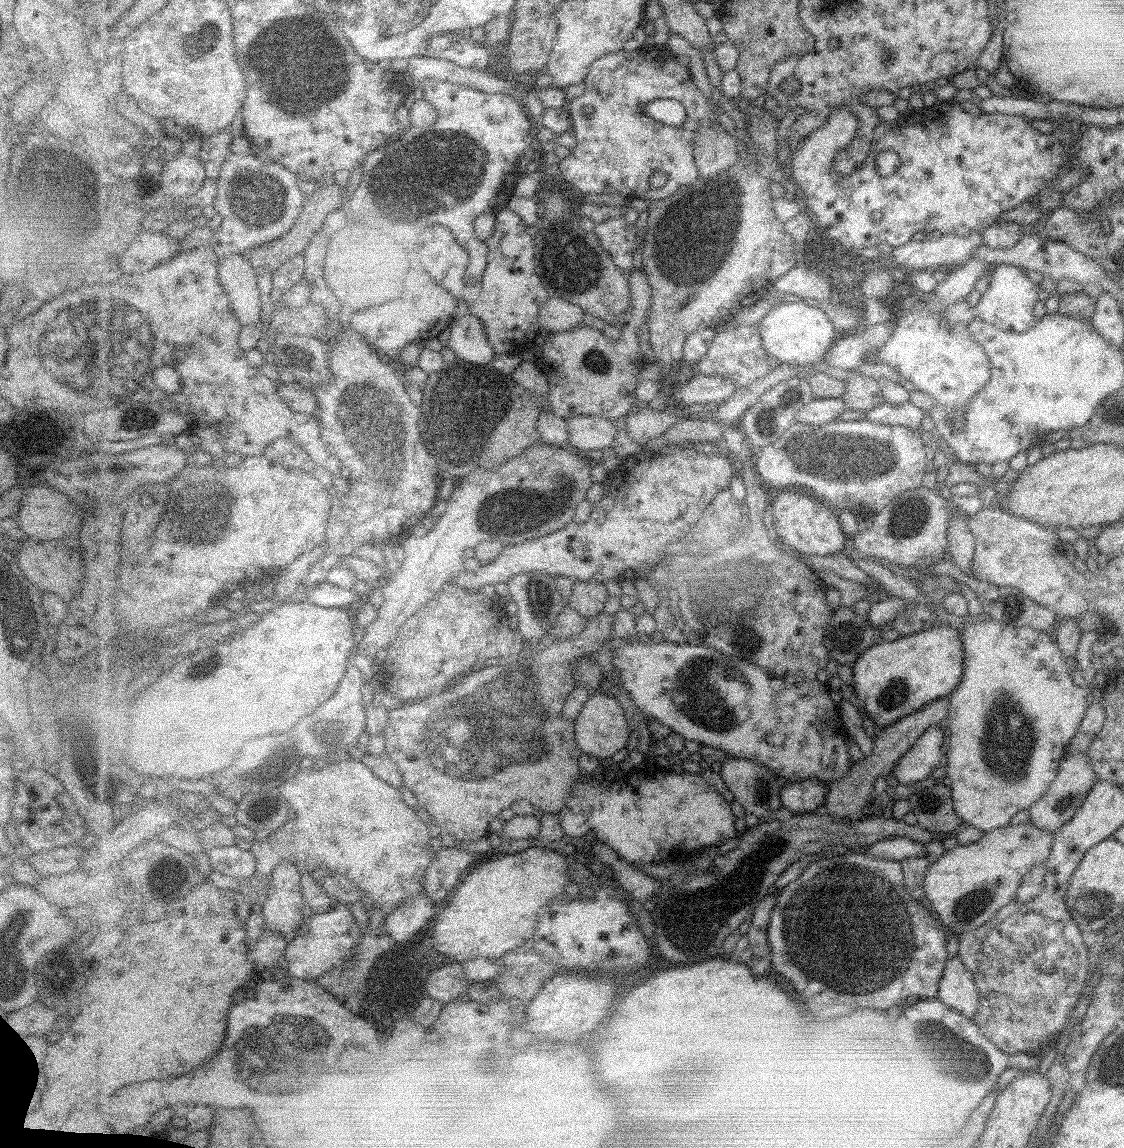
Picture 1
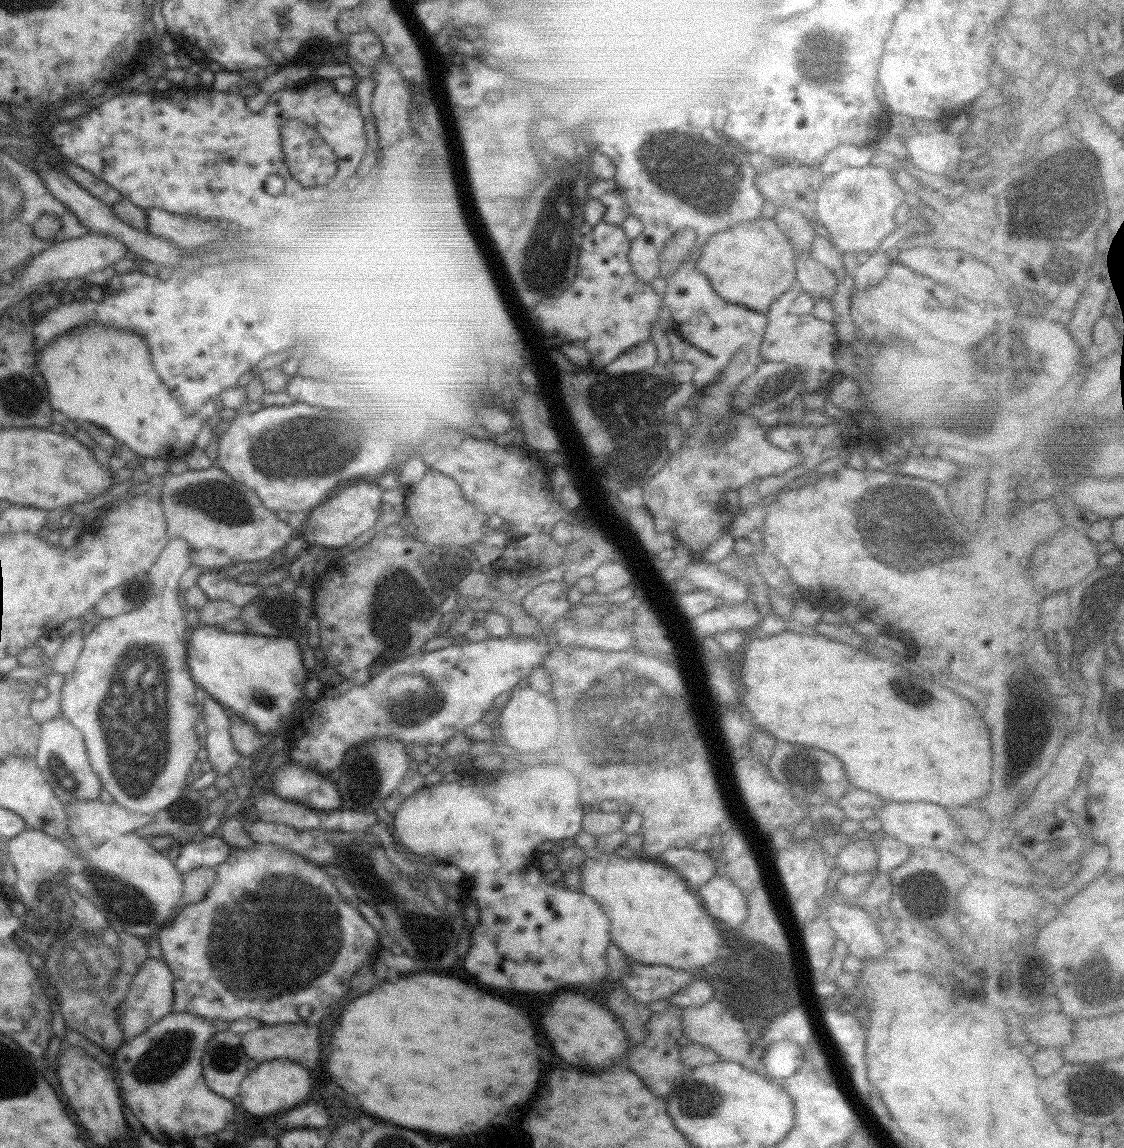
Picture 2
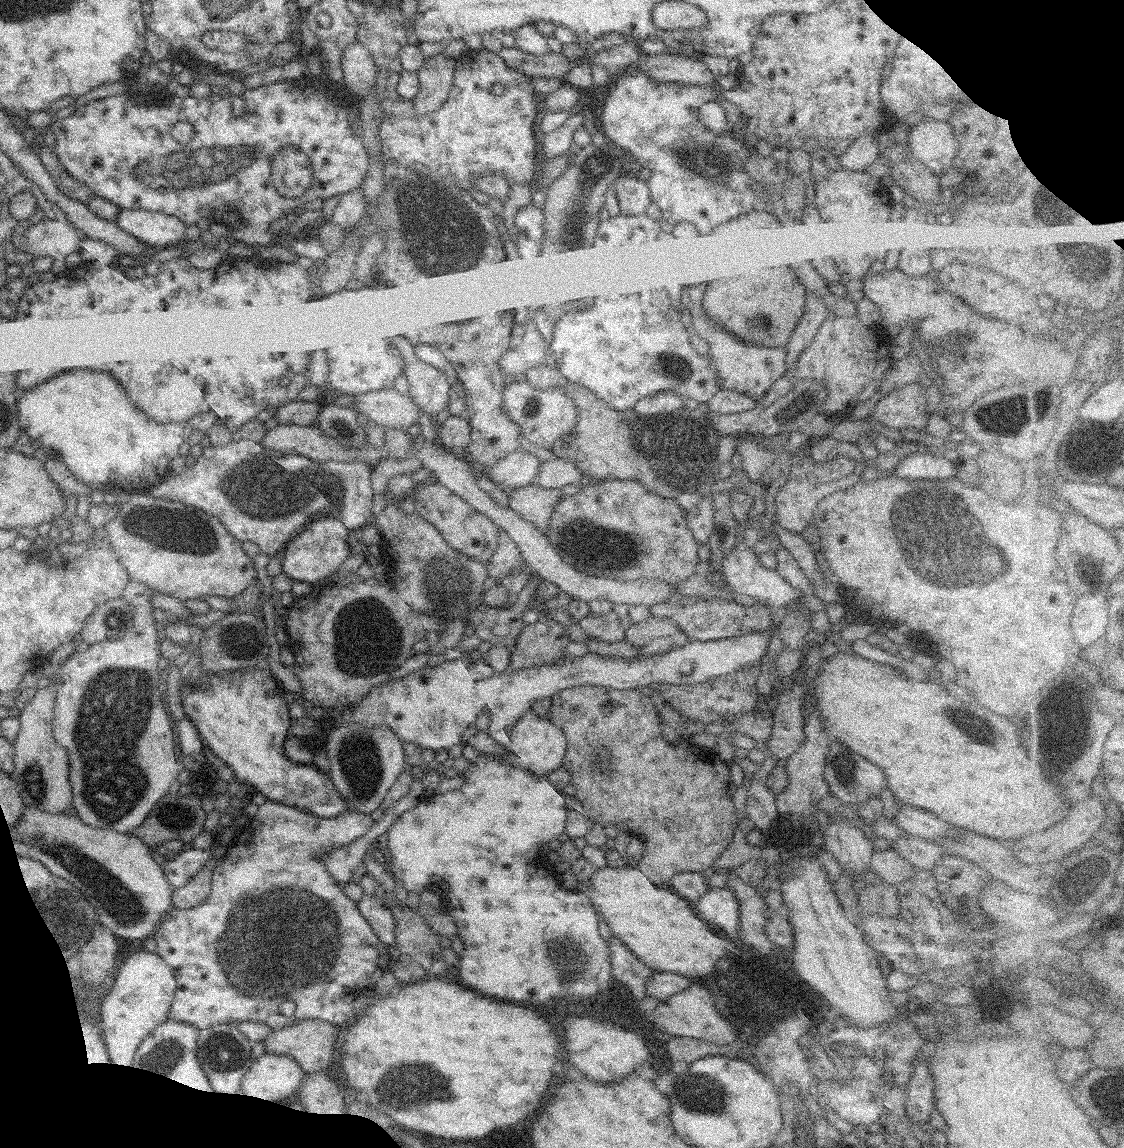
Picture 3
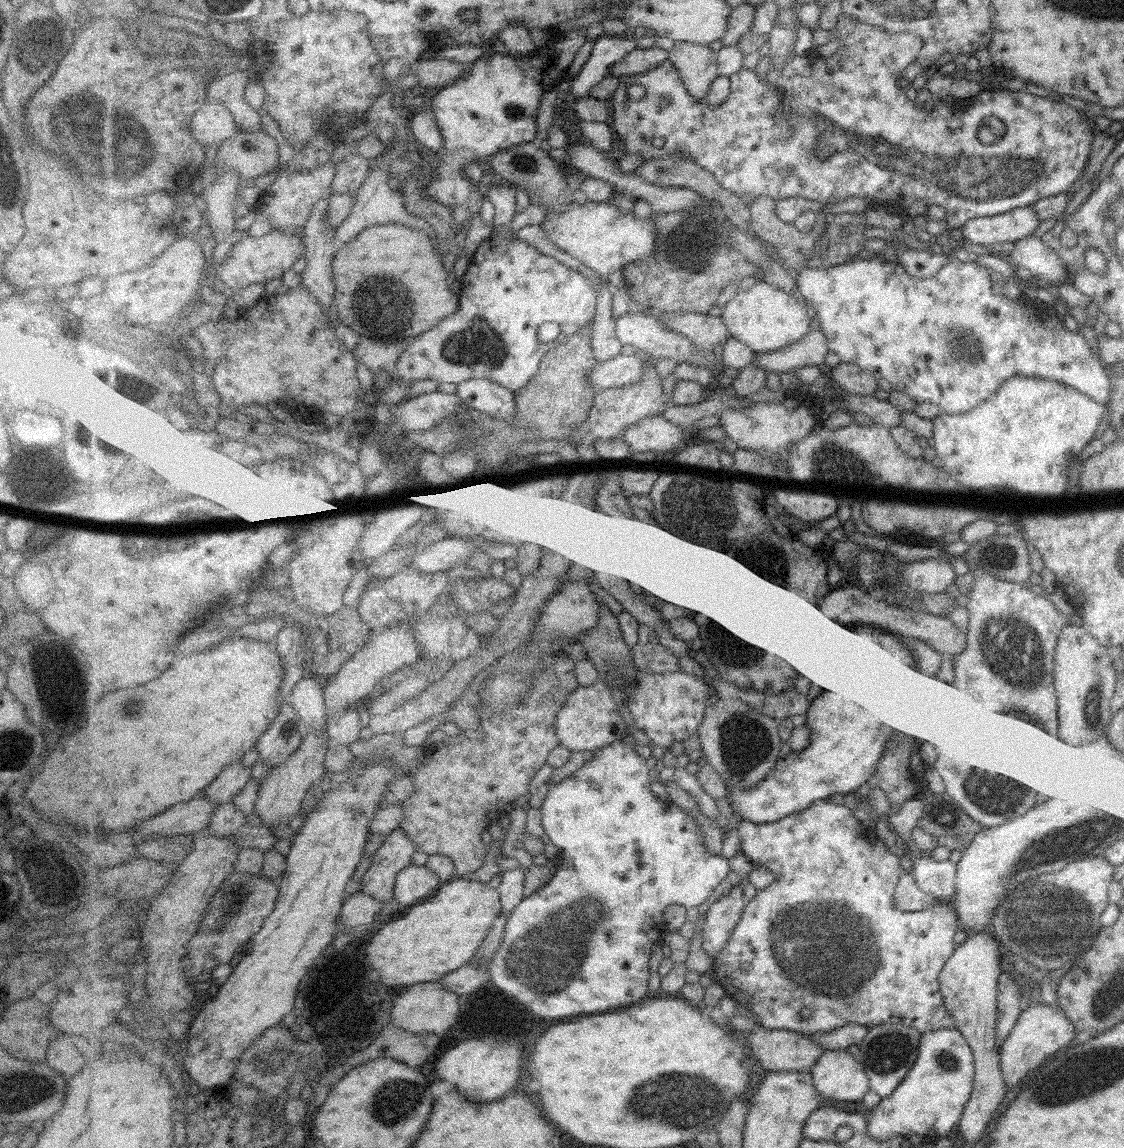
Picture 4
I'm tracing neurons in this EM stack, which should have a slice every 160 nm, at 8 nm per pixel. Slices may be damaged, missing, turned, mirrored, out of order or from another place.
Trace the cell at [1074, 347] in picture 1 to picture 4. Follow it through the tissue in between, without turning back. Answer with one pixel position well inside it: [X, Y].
[1023, 439]

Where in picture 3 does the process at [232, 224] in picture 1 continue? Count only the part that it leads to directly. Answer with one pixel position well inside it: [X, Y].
[854, 205]

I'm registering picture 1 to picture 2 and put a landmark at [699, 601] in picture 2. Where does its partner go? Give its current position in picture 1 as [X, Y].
[377, 577]

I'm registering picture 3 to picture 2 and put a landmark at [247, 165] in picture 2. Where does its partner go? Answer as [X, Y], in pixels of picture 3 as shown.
[232, 170]

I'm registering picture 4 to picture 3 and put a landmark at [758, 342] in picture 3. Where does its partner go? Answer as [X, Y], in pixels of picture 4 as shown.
[381, 323]

